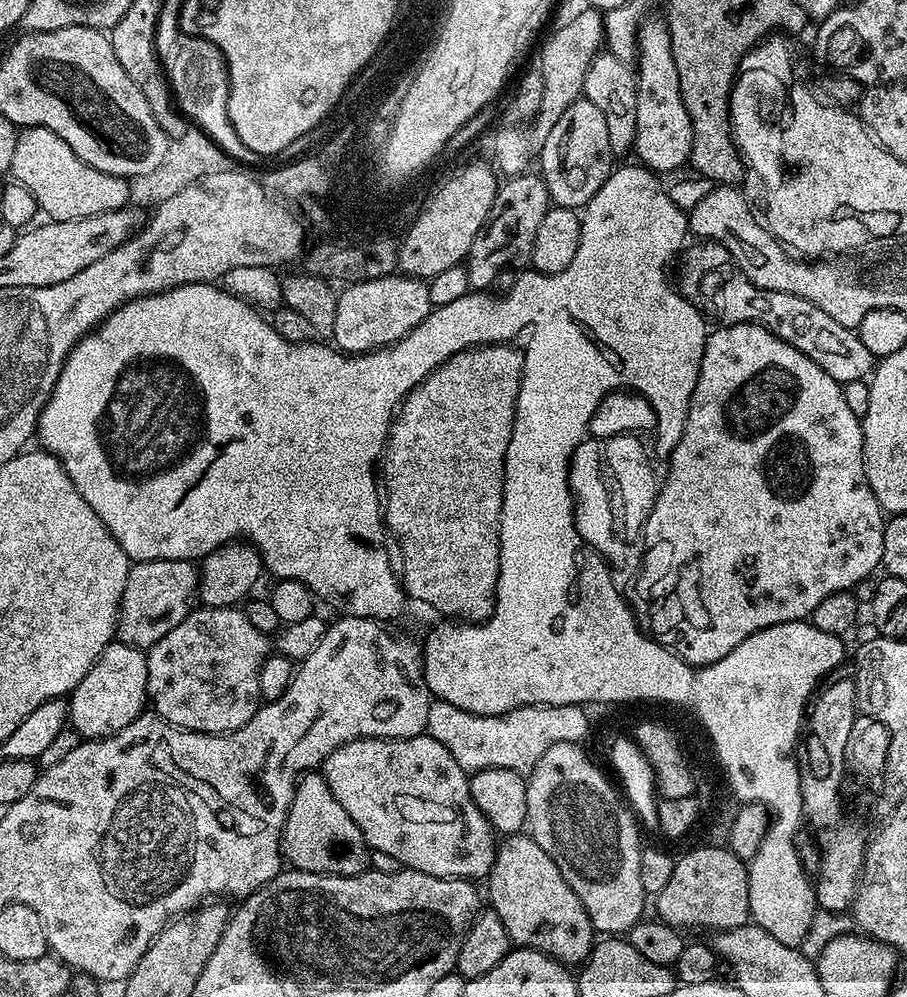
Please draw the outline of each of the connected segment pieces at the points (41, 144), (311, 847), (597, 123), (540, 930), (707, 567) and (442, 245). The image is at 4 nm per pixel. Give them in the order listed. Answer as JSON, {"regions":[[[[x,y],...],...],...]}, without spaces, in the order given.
{"regions":[[[[20,128],[14,146],[10,176],[34,194],[39,211],[49,221],[81,220],[94,214],[116,212],[129,203],[129,181],[96,168],[78,154],[52,128]]],[[[313,770],[296,784],[284,823],[282,856],[293,869],[302,872],[321,872],[327,876],[357,876],[370,864],[370,849],[364,842],[362,830],[342,810],[338,798],[330,794],[328,783],[319,771]]],[[[583,98],[575,100],[570,110],[566,110],[566,114],[562,114],[558,122],[554,122],[554,130],[550,130],[550,138],[546,138],[546,146],[542,146],[538,157],[538,172],[544,177],[548,187],[549,201],[557,208],[583,209],[584,205],[590,202],[590,198],[598,194],[602,182],[606,182],[613,167],[614,157],[610,150],[610,137],[606,135],[606,121],[602,118],[598,106]]],[[[531,835],[504,836],[499,841],[496,857],[492,868],[488,871],[486,883],[488,883],[488,896],[492,899],[491,911],[496,912],[498,918],[502,918],[502,926],[506,926],[506,934],[513,945],[522,948],[537,948],[539,952],[553,956],[565,966],[583,965],[588,955],[592,953],[594,929],[578,894],[570,890],[566,878],[562,878],[550,854],[546,854],[546,850],[542,850],[542,846],[538,846],[538,842],[533,840]]],[[[725,324],[709,331],[706,350],[702,354],[702,366],[698,370],[698,382],[694,386],[694,394],[690,398],[690,406],[686,414],[684,433],[678,442],[678,446],[674,446],[674,450],[667,457],[667,460],[669,464],[668,477],[665,480],[663,477],[656,493],[654,506],[650,510],[648,517],[644,519],[644,530],[642,533],[644,549],[639,569],[635,573],[635,576],[637,575],[636,585],[632,588],[632,596],[630,592],[630,607],[636,613],[636,618],[639,620],[641,628],[653,640],[657,640],[662,647],[668,648],[675,656],[682,658],[688,664],[693,666],[713,664],[722,658],[726,658],[726,654],[730,654],[730,650],[739,648],[742,642],[746,642],[746,638],[750,638],[750,634],[758,634],[770,626],[778,626],[786,622],[808,620],[812,611],[818,606],[818,602],[830,598],[830,594],[838,594],[839,592],[855,589],[857,585],[867,581],[872,576],[870,574],[875,568],[879,569],[881,567],[882,538],[884,537],[886,516],[880,507],[878,498],[874,498],[874,490],[870,490],[870,482],[866,478],[866,470],[864,469],[864,426],[861,417],[853,414],[850,411],[850,406],[846,406],[843,387],[837,380],[830,378],[830,374],[826,374],[826,370],[822,370],[822,366],[818,366],[813,360],[806,358],[806,354],[794,350],[794,346],[782,342],[782,338],[778,338],[761,324]]],[[[491,163],[488,164],[468,164],[461,172],[454,173],[429,198],[428,205],[415,213],[414,219],[407,225],[408,233],[405,234],[404,241],[401,239],[398,244],[400,249],[398,268],[403,275],[415,276],[416,279],[427,282],[434,278],[434,274],[442,274],[442,270],[450,270],[467,261],[470,242],[474,242],[478,230],[482,230],[482,226],[490,214],[490,206],[494,206],[496,197],[498,172]]]]}

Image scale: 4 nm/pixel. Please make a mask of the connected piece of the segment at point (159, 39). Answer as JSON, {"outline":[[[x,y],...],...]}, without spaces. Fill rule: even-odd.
{"outline":[[[169,7],[160,18],[160,30],[156,33],[156,51],[164,65],[164,75],[168,77],[170,91],[178,105],[179,111],[197,129],[209,136],[224,151],[232,162],[240,166],[261,163],[260,157],[242,138],[230,122],[228,113],[228,64],[222,50],[208,41],[193,40],[193,37],[182,27],[182,12],[179,7]],[[192,120],[193,122],[192,122]],[[240,163],[240,164],[238,164]]]}

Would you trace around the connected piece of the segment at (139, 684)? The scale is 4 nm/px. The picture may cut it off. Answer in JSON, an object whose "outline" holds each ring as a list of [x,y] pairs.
{"outline":[[[113,642],[80,685],[70,693],[68,719],[71,727],[84,740],[100,740],[130,726],[149,703],[147,686],[147,655],[139,648]]]}

